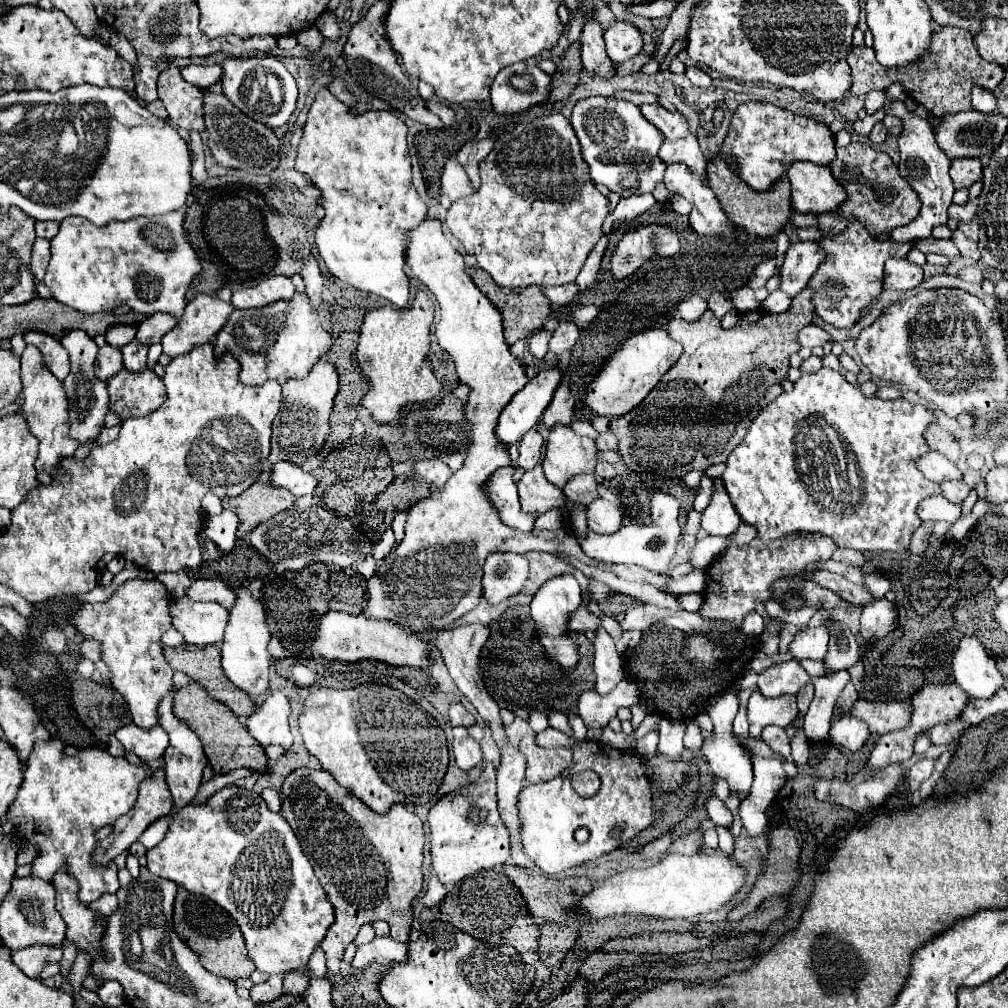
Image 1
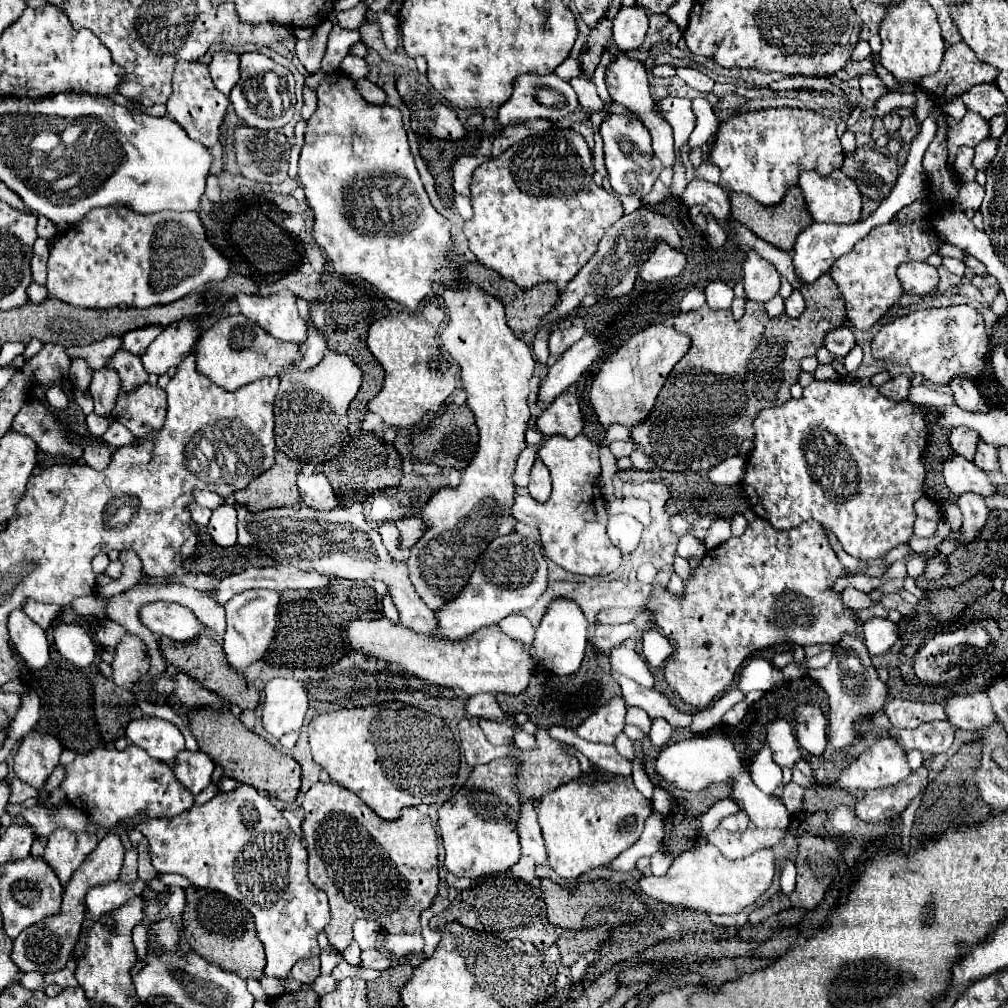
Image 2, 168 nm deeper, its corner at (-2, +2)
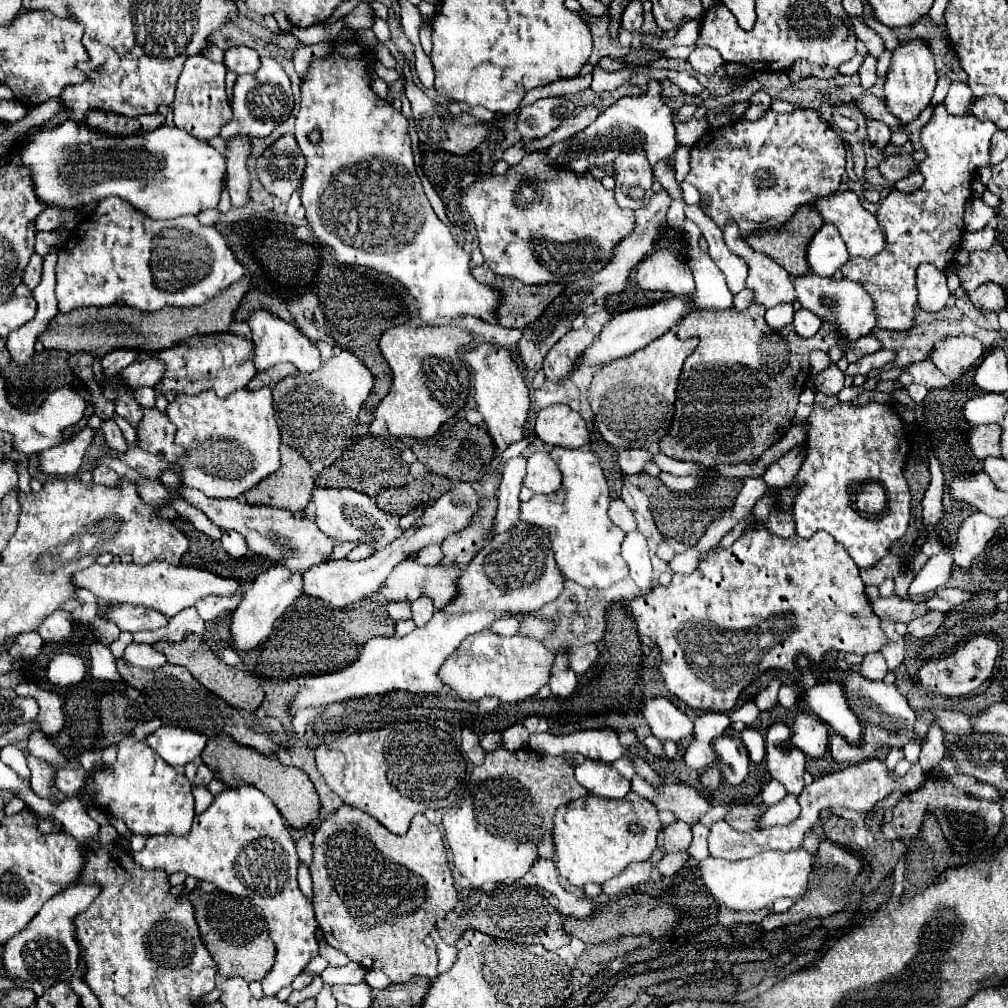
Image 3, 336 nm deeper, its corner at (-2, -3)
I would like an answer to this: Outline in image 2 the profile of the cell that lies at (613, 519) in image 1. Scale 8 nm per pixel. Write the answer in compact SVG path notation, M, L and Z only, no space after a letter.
M616 514L608 518L608 536L616 544L616 548L622 550L622 554L630 554L636 550L642 534L642 524L628 516L628 514Z

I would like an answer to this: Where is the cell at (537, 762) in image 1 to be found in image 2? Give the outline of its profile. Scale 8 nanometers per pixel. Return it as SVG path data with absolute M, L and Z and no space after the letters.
M538 730L536 732L536 742L538 742L538 750L534 752L516 752L514 758L498 758L492 760L480 768L476 768L476 772L480 772L478 780L470 780L466 782L466 792L460 792L456 796L452 796L440 810L440 832L442 832L442 840L444 840L444 850L446 850L446 868L448 872L452 872L458 878L483 878L494 874L494 872L504 872L508 868L512 868L518 858L520 858L520 842L518 842L518 832L514 828L514 824L518 822L520 816L520 798L526 798L530 802L538 802L544 794L552 792L554 788L576 780L582 772L578 766L578 760L564 754L560 742L556 742L554 738L550 738L548 730Z

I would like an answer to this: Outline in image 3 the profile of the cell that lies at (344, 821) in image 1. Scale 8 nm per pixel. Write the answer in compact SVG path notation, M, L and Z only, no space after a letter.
M342 805L332 817L318 825L312 847L314 857L310 873L314 881L314 911L326 943L360 963L364 969L384 971L394 983L406 983L412 975L434 979L438 975L438 957L434 949L424 945L424 937L432 931L434 923L458 903L438 827L424 815L416 815L408 833L394 835L368 813Z

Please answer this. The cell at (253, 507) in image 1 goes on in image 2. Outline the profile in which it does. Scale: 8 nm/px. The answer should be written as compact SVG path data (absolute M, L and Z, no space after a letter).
M278 452L276 464L254 479L244 490L234 492L234 500L238 504L246 504L250 510L296 506L300 504L296 486L300 468L300 462L288 458L284 452Z

